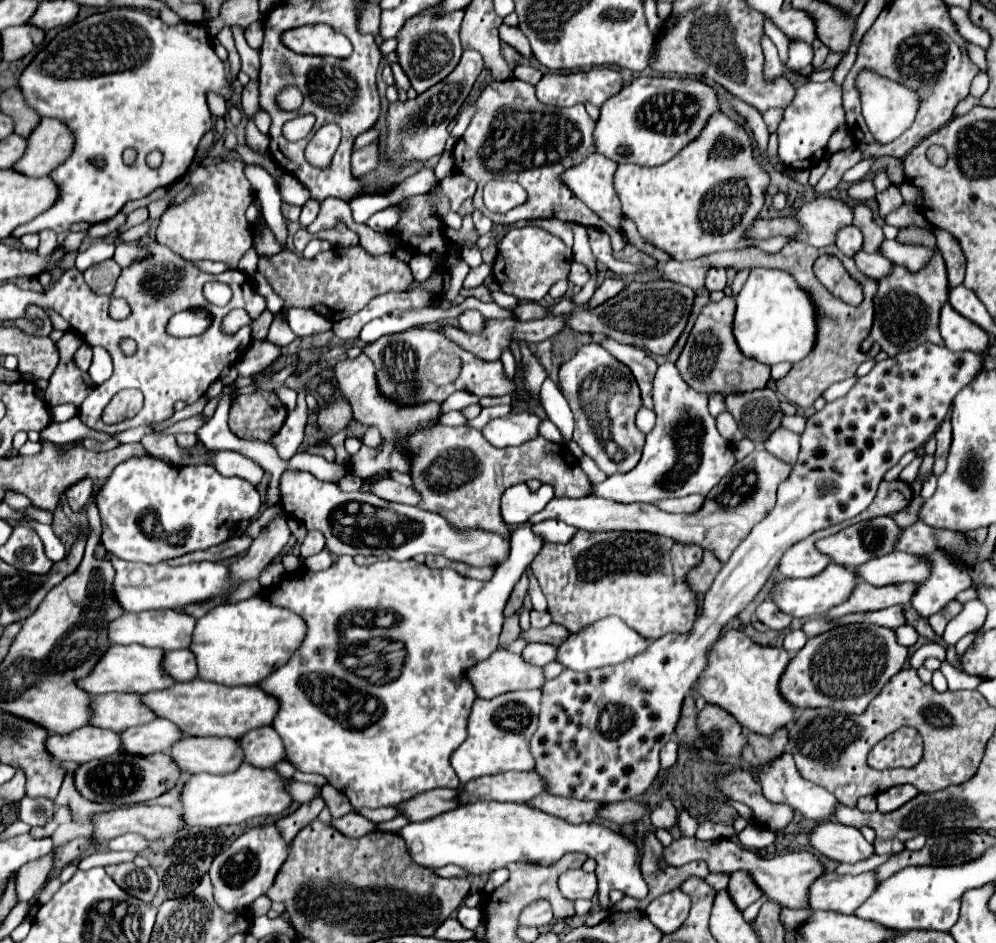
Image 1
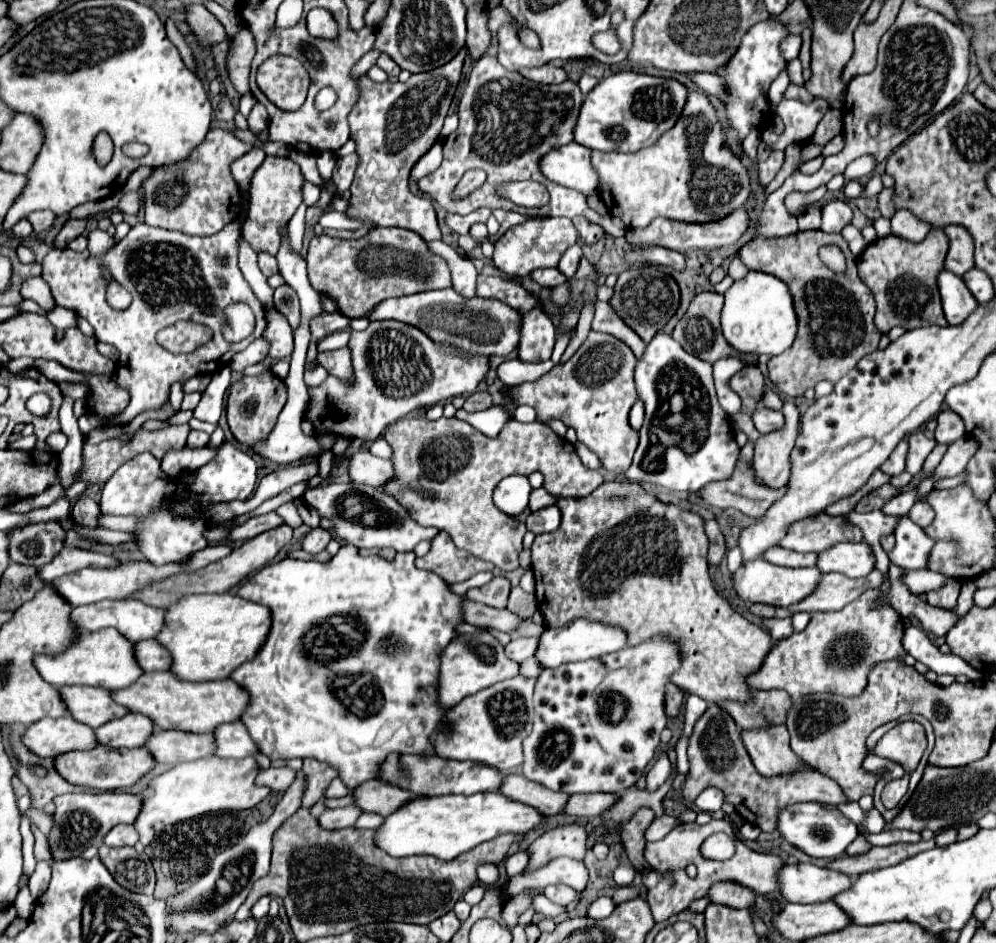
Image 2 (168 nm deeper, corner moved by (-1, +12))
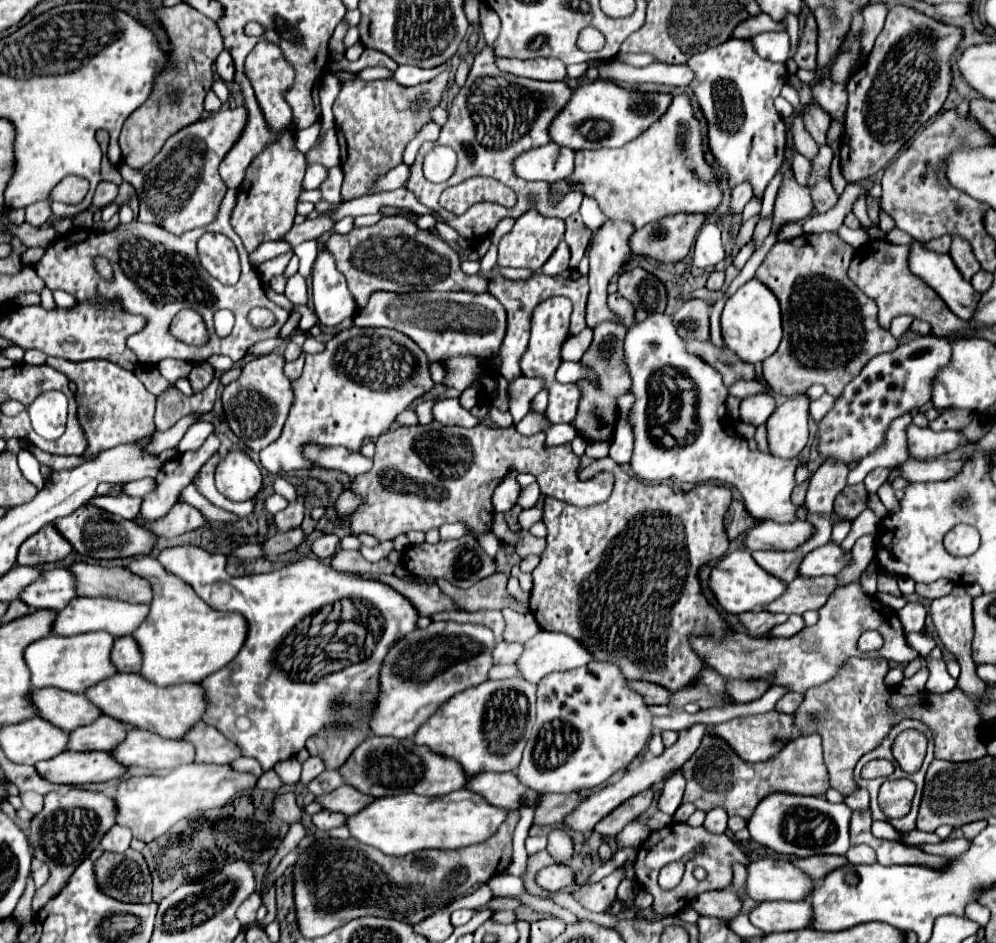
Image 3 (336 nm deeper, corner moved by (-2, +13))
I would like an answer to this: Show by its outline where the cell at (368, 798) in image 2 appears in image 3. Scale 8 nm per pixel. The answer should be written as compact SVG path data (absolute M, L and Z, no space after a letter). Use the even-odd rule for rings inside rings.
M345 785L345 787L339 787L339 791L333 791L333 793L325 795L325 797L317 797L317 801L327 811L339 811L339 813L345 813L345 815L357 815L361 809L371 805L375 801L375 797L361 793L359 789L355 789L351 785Z

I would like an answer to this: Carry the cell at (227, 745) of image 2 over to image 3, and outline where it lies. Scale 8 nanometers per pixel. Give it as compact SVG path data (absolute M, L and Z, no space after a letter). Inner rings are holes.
M199 721L185 735L185 739L189 739L195 745L195 749L197 749L195 761L201 761L201 763L225 765L225 763L233 763L235 759L241 757L241 747L237 743L233 743L221 731L217 731L217 727L207 725L203 721Z

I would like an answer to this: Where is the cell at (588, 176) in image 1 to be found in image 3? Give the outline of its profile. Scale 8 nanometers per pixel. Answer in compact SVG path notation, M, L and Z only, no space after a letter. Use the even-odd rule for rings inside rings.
M549 143L545 147L531 149L517 157L513 163L515 173L527 181L547 181L555 183L567 179L575 169L575 151Z

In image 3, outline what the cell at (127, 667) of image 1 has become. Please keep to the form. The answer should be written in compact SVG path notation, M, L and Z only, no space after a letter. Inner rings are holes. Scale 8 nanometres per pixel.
M93 631L93 633L73 635L73 637L49 635L45 639L31 643L25 649L25 661L27 661L27 667L31 669L31 685L35 689L59 687L59 689L79 691L79 693L87 691L89 687L117 673L117 667L111 661L113 643L115 639L107 631Z

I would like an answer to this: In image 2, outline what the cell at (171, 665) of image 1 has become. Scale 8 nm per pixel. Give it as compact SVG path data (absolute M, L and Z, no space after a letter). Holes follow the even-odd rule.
M142 640L134 644L136 662L144 672L156 672L156 670L168 670L170 656L164 646L160 646L156 640Z

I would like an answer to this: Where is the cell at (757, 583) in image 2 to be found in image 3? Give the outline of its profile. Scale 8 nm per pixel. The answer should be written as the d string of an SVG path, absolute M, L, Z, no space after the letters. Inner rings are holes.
M737 549L713 567L709 587L727 613L745 613L745 611L759 611L761 607L779 599L787 591L789 583L761 569L747 549Z

